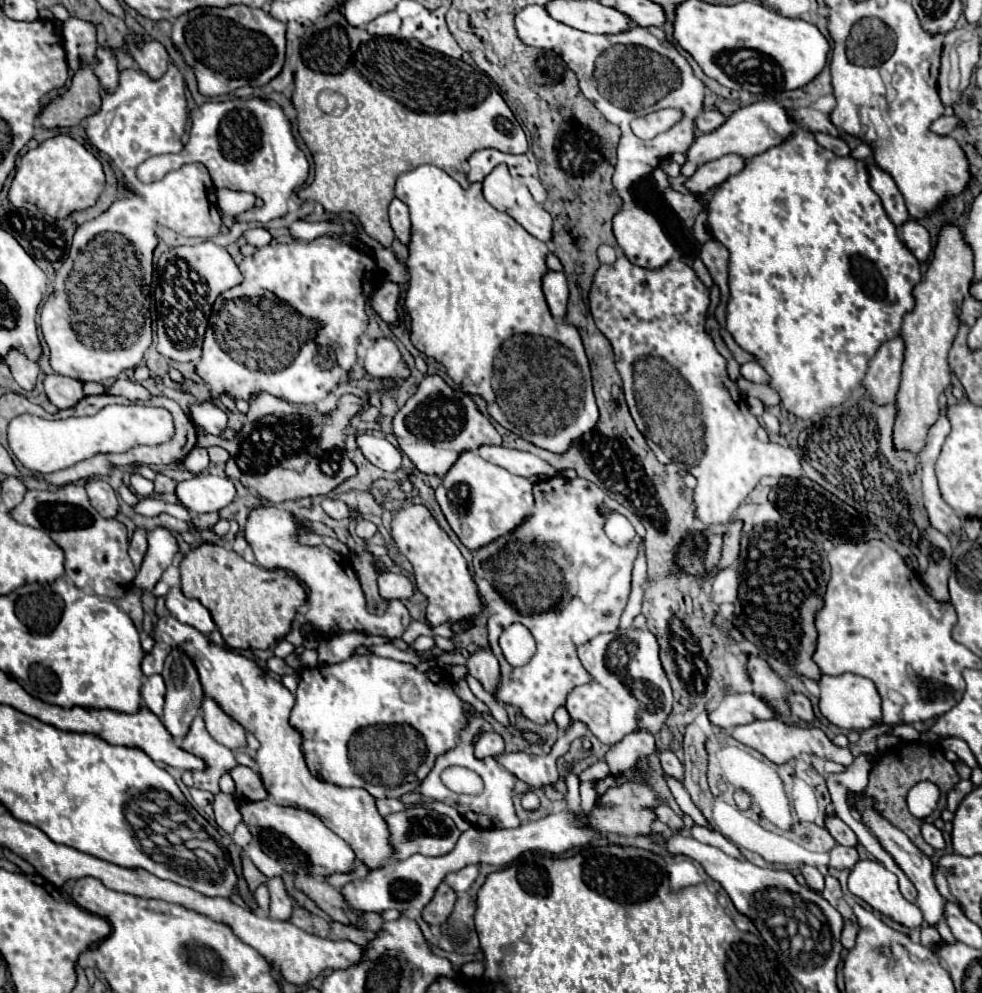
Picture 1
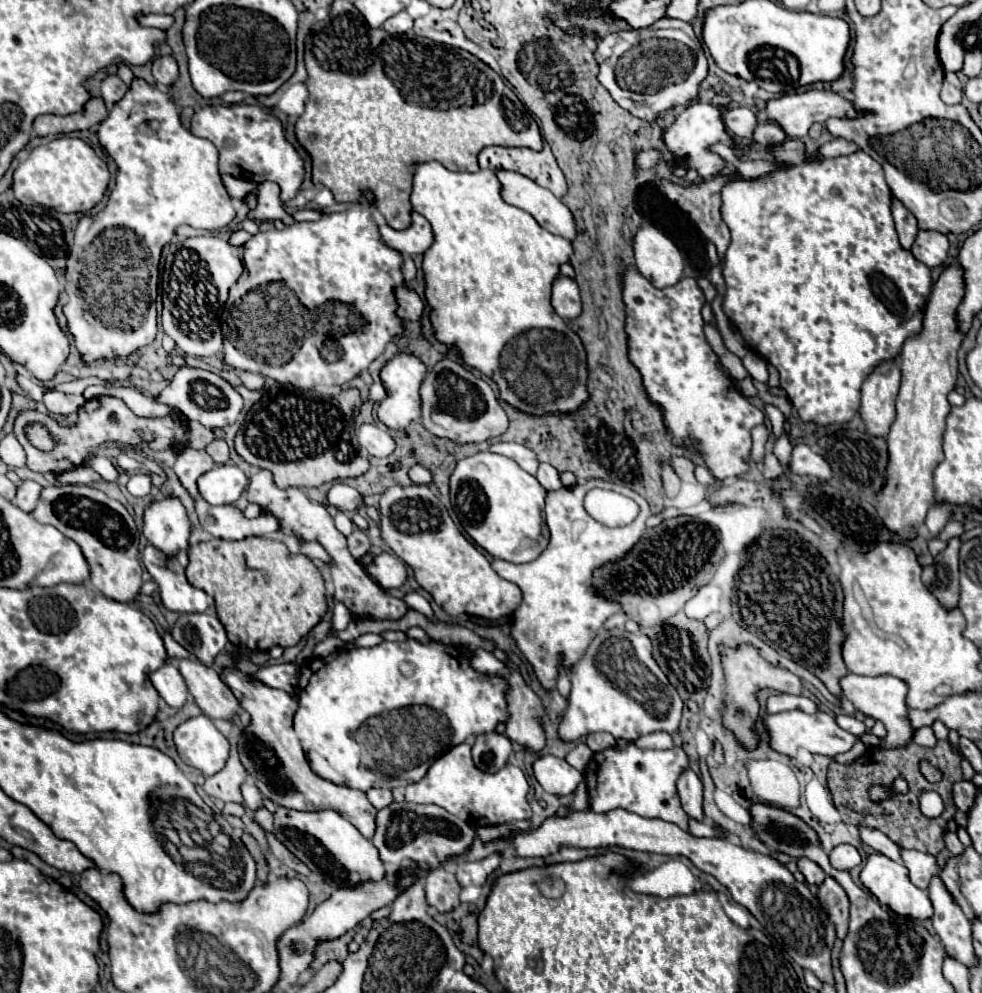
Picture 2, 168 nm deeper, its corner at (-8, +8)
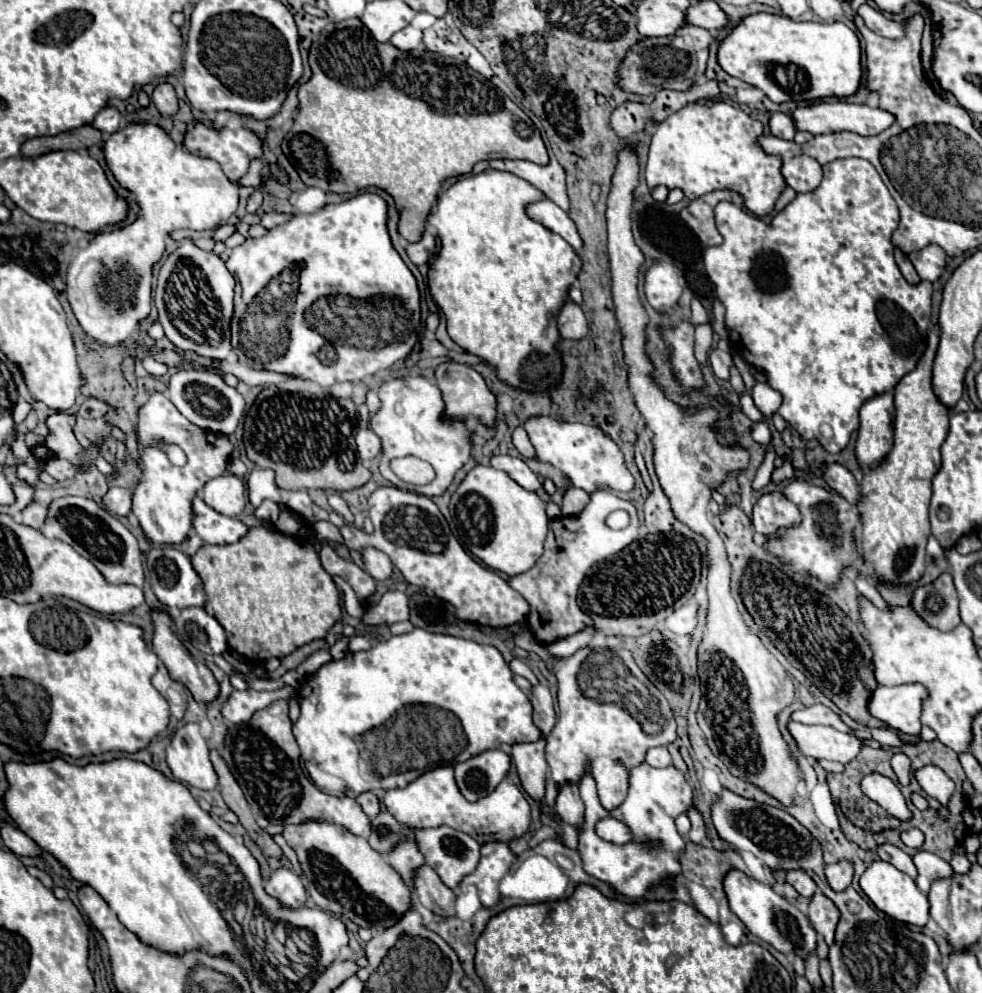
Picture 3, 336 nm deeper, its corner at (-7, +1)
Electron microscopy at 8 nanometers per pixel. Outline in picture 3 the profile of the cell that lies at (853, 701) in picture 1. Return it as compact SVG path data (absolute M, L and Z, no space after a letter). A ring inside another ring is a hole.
M903 684L893 688L879 686L871 696L869 710L875 718L885 720L889 726L905 734L919 734L921 706L927 696L927 688L921 684Z

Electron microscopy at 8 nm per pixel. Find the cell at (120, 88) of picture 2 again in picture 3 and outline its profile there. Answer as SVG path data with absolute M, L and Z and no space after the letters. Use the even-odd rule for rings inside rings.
M107 108L107 110L101 110L97 116L95 116L95 120L91 122L91 126L93 128L97 128L99 132L105 132L105 134L113 134L113 132L117 132L119 128L121 128L121 114L115 110L115 108Z

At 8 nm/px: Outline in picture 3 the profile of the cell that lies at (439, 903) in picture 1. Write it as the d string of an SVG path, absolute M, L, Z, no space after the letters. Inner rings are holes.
M423 864L415 870L413 888L419 902L439 916L455 916L455 894L451 888L439 882L439 876L431 866Z

